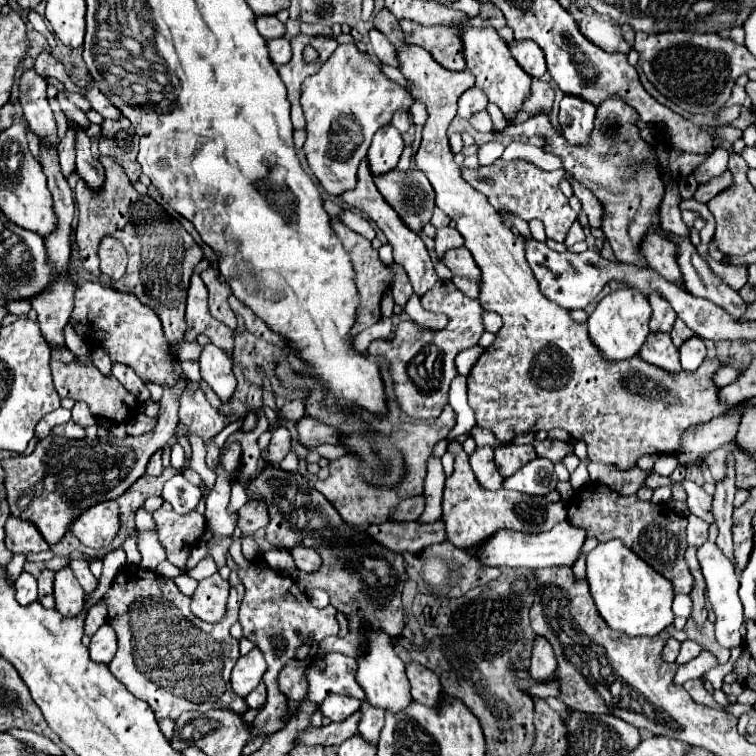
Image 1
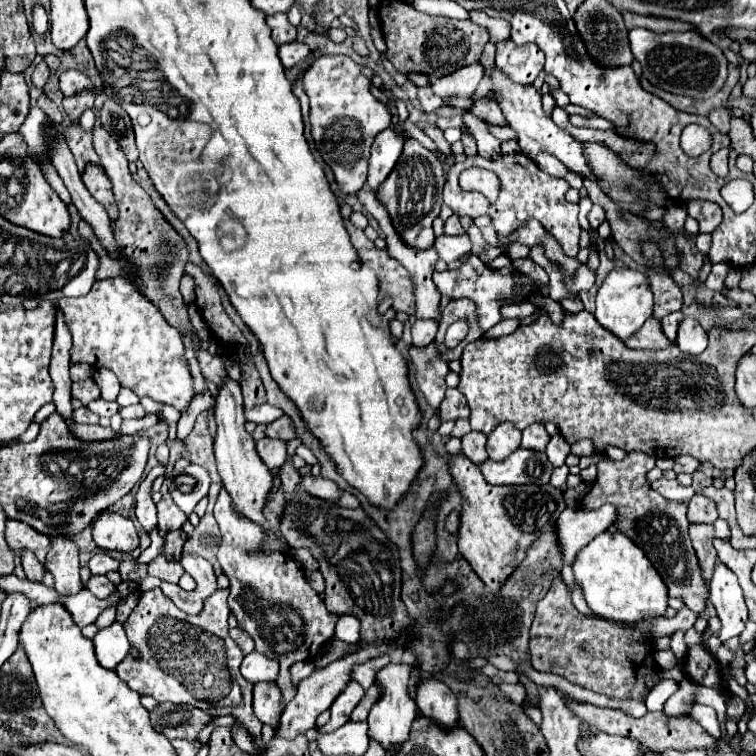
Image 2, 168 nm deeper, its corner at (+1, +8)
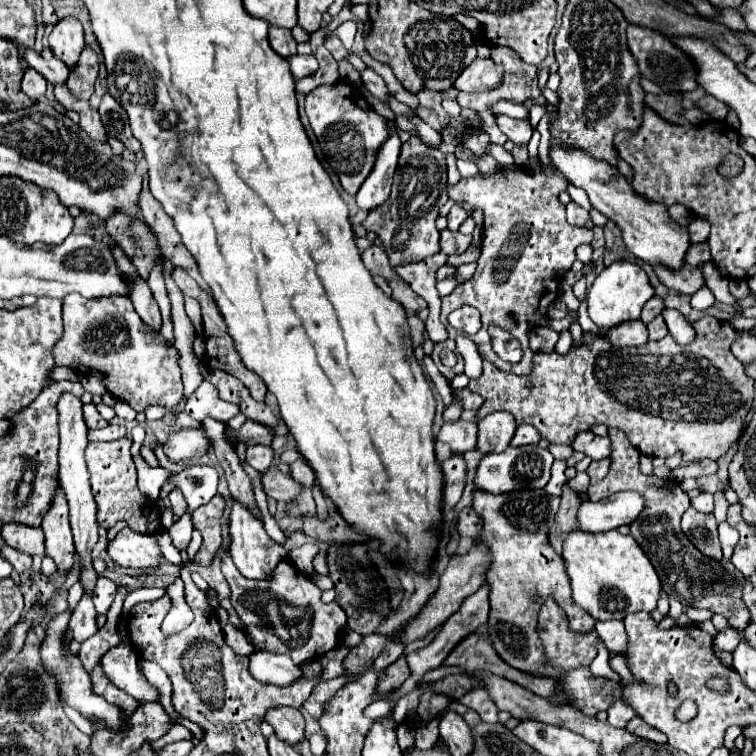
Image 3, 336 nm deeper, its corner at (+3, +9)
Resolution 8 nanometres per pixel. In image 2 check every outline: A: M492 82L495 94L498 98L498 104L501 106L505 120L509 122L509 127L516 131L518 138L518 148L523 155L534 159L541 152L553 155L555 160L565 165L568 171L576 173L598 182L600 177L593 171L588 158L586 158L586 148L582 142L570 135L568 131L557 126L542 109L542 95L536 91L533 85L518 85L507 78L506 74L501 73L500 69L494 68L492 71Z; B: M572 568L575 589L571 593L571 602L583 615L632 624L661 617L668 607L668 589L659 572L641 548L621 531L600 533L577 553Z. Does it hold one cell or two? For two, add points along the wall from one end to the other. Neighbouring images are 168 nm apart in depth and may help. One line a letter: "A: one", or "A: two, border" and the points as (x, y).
A: one
B: two, border (575, 581), (582, 590), (582, 596), (586, 604), (596, 614)

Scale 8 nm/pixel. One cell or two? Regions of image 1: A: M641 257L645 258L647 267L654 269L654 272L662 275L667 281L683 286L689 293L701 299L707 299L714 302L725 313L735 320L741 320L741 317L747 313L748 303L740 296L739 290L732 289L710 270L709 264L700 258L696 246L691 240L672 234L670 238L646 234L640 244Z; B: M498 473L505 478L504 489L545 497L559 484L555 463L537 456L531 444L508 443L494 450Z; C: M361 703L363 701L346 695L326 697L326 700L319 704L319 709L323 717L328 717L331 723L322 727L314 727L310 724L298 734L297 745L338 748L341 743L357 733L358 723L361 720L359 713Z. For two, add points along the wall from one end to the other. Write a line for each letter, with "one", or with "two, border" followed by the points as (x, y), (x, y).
A: two, border (669, 238), (678, 247), (677, 262), (683, 285)
B: two, border (536, 456), (520, 468), (505, 478)
C: two, border (358, 712), (350, 714), (343, 720), (331, 722)

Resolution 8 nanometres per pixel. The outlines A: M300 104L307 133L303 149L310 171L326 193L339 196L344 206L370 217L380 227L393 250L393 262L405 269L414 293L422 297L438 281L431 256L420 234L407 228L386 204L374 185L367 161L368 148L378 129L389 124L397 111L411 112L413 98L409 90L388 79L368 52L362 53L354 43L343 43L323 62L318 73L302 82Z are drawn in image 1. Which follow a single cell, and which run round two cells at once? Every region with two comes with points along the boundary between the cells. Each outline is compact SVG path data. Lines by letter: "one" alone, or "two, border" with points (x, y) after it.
A: two, border (366, 158), (364, 157), (357, 166), (356, 183), (354, 186), (339, 196)

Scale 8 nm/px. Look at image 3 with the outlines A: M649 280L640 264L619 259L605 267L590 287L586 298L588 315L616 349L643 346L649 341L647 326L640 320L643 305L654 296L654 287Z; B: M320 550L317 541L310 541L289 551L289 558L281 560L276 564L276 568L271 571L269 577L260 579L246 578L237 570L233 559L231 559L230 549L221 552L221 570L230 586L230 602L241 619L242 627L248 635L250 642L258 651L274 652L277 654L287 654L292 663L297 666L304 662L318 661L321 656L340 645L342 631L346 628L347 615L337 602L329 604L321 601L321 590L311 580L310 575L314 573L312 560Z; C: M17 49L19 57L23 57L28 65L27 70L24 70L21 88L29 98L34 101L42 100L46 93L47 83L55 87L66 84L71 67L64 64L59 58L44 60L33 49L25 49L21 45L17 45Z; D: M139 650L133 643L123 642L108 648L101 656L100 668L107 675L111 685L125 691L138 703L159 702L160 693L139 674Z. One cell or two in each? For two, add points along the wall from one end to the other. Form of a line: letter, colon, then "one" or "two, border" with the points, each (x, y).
A: two, border (639, 319), (620, 323), (605, 332)
B: two, border (289, 558), (298, 568), (301, 568), (309, 575)
C: two, border (28, 67), (34, 68), (48, 82)
D: one

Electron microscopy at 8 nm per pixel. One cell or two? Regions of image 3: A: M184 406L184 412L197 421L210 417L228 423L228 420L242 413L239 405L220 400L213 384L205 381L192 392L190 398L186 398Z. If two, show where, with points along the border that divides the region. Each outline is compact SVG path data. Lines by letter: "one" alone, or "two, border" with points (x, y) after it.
A: one

